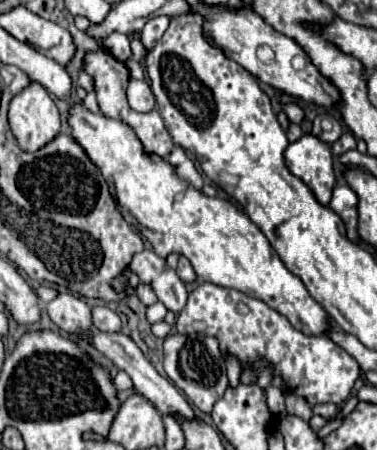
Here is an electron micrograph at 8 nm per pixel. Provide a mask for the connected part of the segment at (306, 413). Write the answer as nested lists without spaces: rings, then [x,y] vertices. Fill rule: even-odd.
[[[289,393],[285,397],[286,411],[290,415],[295,415],[306,421],[309,421],[313,416],[313,411],[309,403],[300,396]]]

